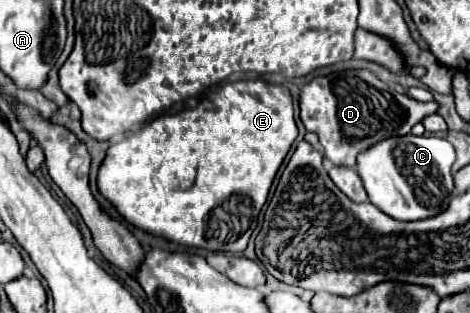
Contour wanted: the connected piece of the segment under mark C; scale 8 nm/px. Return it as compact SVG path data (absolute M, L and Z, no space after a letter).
M414 136L386 138L386 142L376 142L370 150L358 154L356 172L368 192L368 200L378 206L384 214L394 220L422 220L444 210L454 194L452 184L452 164L454 146L438 136Z

